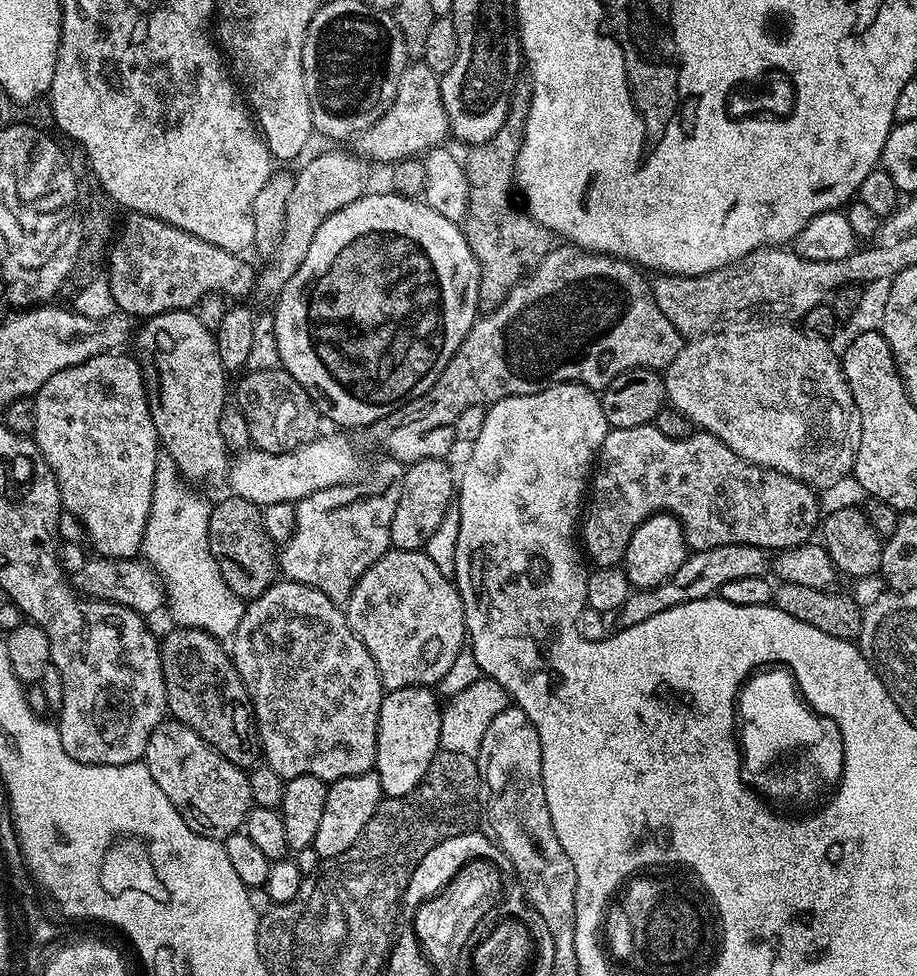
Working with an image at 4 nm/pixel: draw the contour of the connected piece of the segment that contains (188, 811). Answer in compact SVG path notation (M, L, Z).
M165 719L154 734L150 734L142 763L150 770L162 794L166 794L178 814L182 814L190 830L223 838L243 829L246 814L253 807L248 772L218 754L218 750L211 748L200 733L190 730L190 726Z

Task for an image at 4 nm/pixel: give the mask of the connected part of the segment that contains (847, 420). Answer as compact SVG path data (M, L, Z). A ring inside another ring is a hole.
M768 322L765 328L745 327L743 330L729 330L727 332L714 332L710 336L698 336L689 339L681 347L680 353L671 360L667 368L663 369L664 395L667 403L677 408L686 418L693 421L697 429L714 434L734 454L738 454L744 460L757 464L763 468L773 468L787 476L793 476L809 484L817 490L832 488L844 475L851 473L856 467L856 451L860 445L860 415L858 406L852 397L850 386L844 377L841 357L836 356L831 350L829 341L823 336L817 336L800 326L791 323Z

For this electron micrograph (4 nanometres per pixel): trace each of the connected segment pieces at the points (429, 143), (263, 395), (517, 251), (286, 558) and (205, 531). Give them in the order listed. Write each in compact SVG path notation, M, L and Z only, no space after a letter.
M412 62L398 82L398 94L394 94L394 102L390 102L390 110L386 110L386 114L382 114L382 118L378 118L374 126L359 132L351 141L350 148L357 156L369 162L381 160L385 166L388 166L397 160L406 159L407 156L427 153L429 148L441 147L445 143L444 139L449 139L449 136L446 106L442 106L440 76L434 70L430 70L430 66L422 62Z
M254 368L239 377L240 385L237 386L234 396L242 414L246 414L252 444L259 451L282 454L312 443L321 435L322 417L310 394L306 394L304 387L284 368Z
M514 102L508 107L506 122L502 122L498 134L486 142L471 145L467 149L468 157L465 155L462 160L468 179L468 216L462 227L466 242L480 267L480 302L484 306L501 304L508 297L508 292L514 290L514 286L518 286L529 272L533 272L544 255L554 247L553 233L528 215L514 199L516 159L522 146L527 117L527 103Z
M391 458L376 468L372 480L363 482L339 484L330 486L326 490L318 490L313 496L296 504L296 529L278 552L278 568L283 579L302 582L322 590L335 604L347 605L348 596L355 588L357 582L366 574L366 570L378 557L389 551L392 539L390 538L390 525L392 515L396 509L398 498L402 494L405 465Z
M162 454L154 470L154 494L150 502L150 518L144 531L142 556L164 581L167 611L172 611L175 623L182 628L197 628L217 638L231 638L238 630L238 622L242 622L245 601L226 586L226 578L222 578L222 570L210 550L210 514L213 505L207 504L193 485L180 475L178 466L171 458Z

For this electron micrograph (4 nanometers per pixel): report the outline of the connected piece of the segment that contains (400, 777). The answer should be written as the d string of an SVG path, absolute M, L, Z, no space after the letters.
M431 687L399 688L385 695L378 714L378 742L376 743L375 771L380 775L380 790L385 797L410 794L422 781L430 762L441 751L440 714L441 701Z

